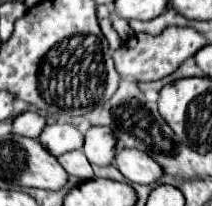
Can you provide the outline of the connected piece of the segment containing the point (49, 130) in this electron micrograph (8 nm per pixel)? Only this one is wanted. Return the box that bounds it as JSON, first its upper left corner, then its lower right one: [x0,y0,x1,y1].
[39,123,83,157]

